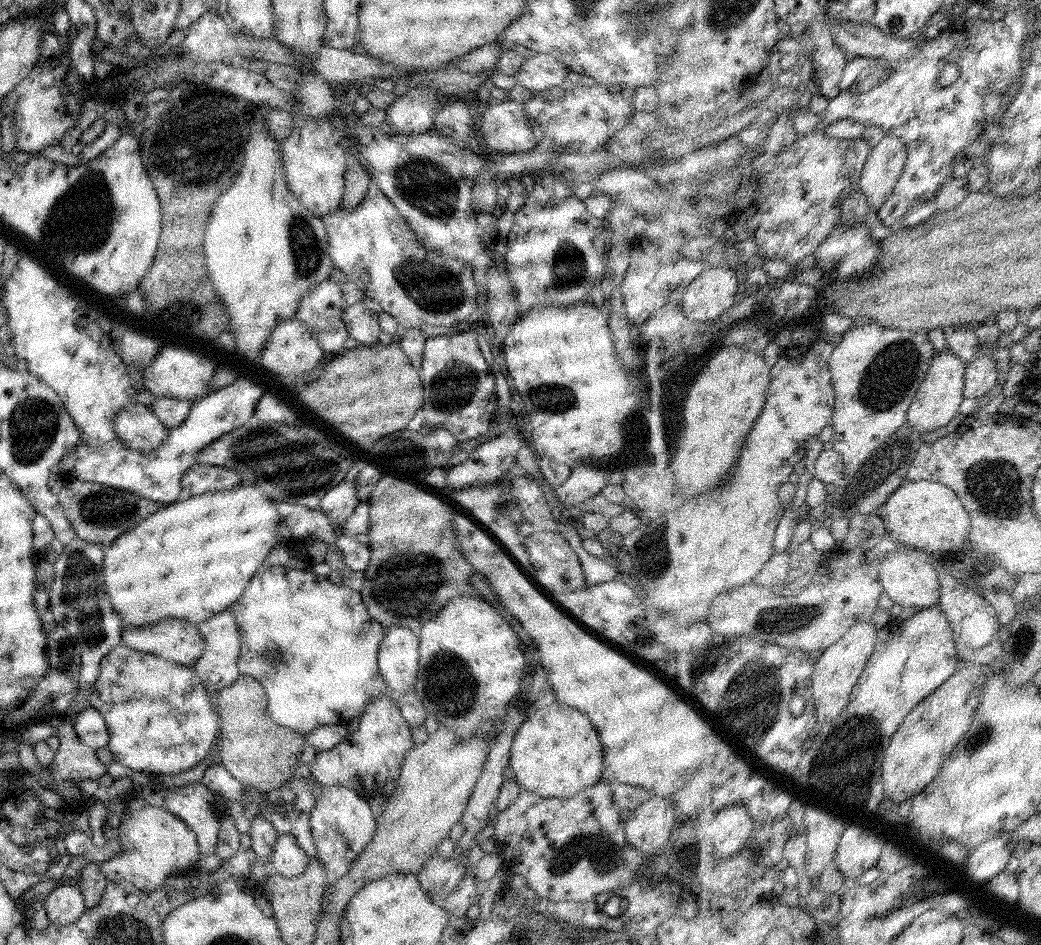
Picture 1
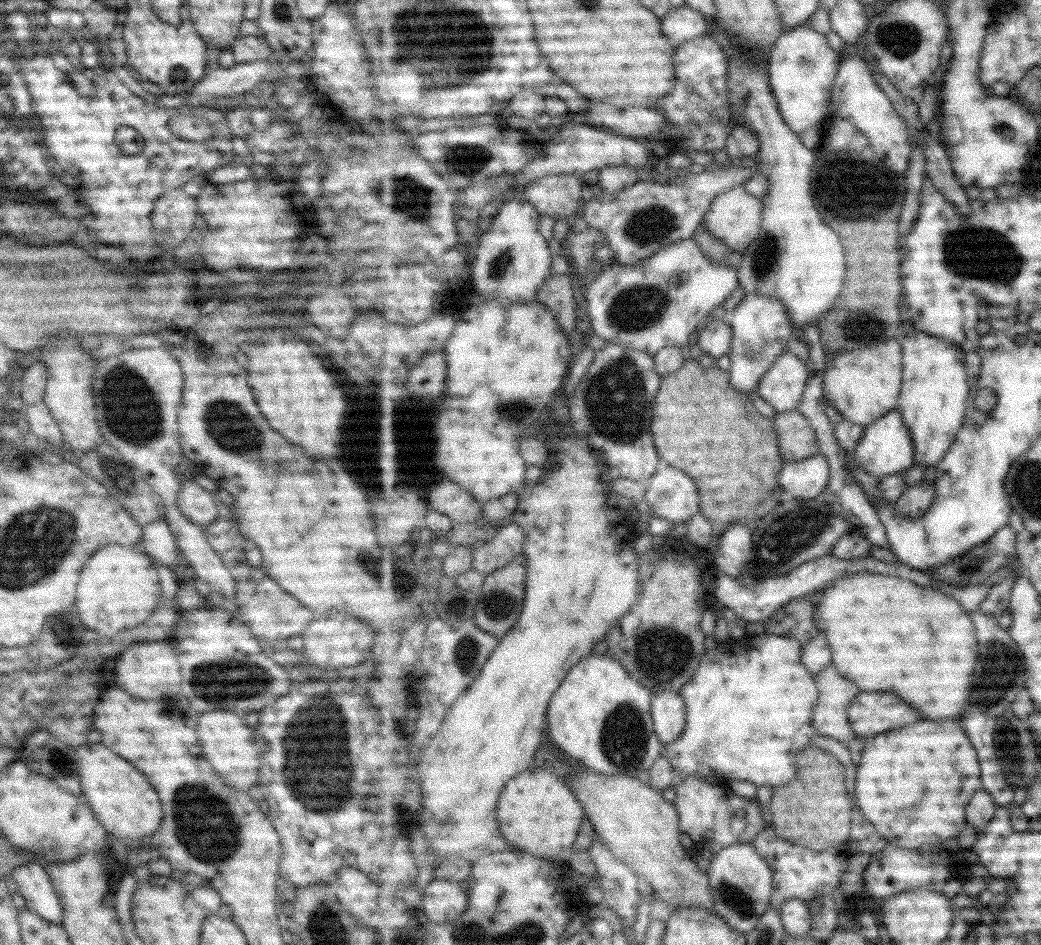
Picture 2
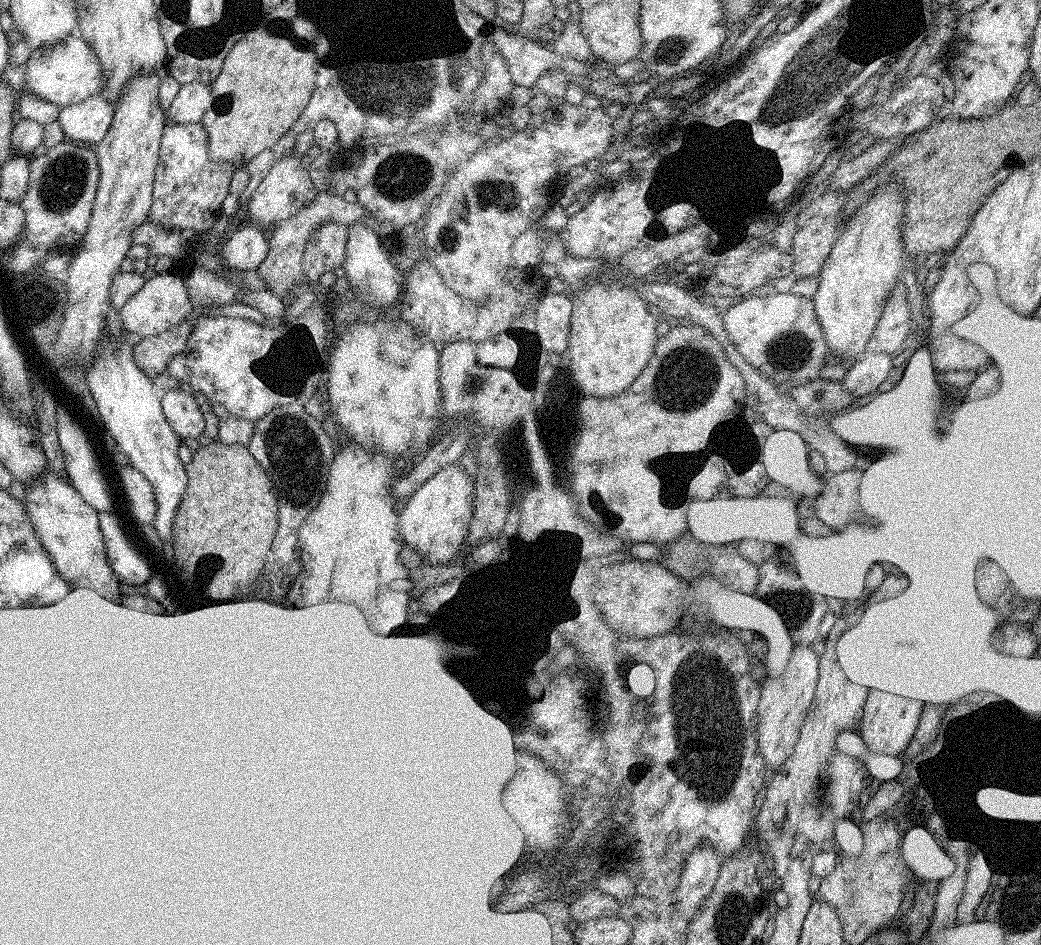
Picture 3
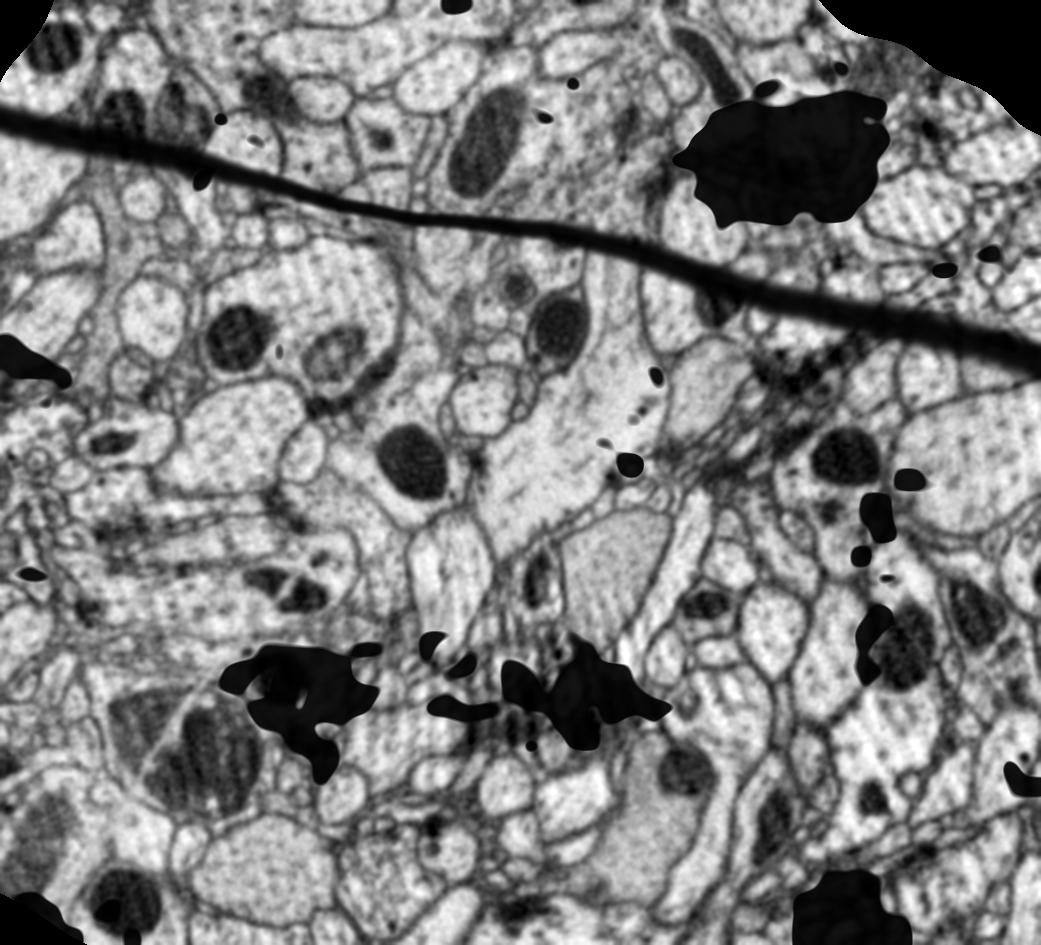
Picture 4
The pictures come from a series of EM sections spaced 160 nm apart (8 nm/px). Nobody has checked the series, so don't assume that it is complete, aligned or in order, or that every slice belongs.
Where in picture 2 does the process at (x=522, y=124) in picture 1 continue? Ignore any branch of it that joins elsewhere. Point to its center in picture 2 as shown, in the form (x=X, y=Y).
(x=561, y=196)

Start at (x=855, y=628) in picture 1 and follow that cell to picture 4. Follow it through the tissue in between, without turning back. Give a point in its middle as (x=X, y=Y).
(x=433, y=83)

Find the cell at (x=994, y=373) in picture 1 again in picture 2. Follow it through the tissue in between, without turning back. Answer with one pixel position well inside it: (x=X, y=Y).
(x=40, y=422)

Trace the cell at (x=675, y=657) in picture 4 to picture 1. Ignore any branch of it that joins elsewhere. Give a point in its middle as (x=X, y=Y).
(x=290, y=352)

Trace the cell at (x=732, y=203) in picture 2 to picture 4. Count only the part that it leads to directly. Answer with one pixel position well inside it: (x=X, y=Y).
(x=504, y=788)

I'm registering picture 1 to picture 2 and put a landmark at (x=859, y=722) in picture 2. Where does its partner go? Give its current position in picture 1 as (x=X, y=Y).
(x=212, y=654)

